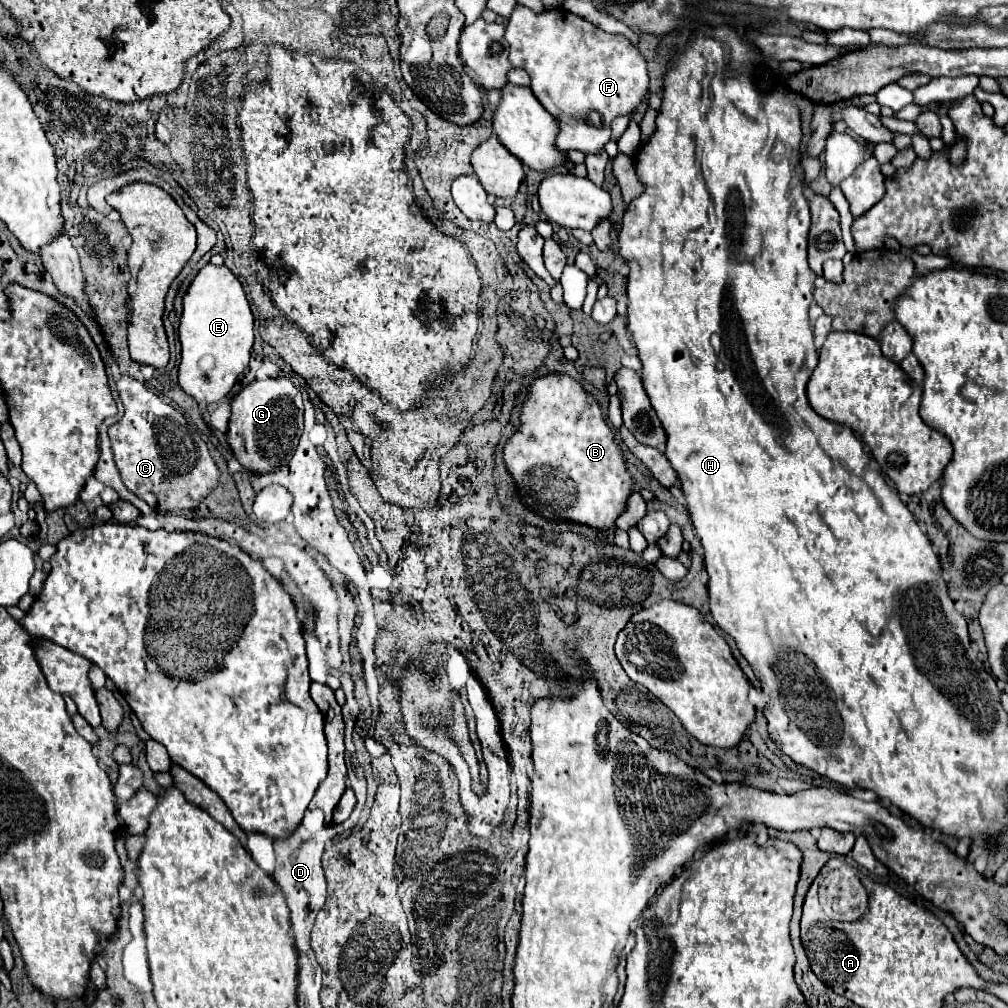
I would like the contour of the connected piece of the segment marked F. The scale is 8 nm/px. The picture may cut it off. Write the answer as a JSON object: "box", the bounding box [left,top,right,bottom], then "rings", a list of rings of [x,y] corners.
{"box":[505,6,649,152],"rings":[[[515,6],[505,40],[511,46],[509,62],[529,74],[535,98],[557,118],[561,152],[599,152],[611,140],[611,120],[633,112],[647,96],[649,76],[641,52],[625,36],[603,32],[561,8],[535,14],[525,6]]]}

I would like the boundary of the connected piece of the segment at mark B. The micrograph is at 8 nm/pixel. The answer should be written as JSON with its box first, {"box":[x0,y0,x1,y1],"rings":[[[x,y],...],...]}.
{"box":[503,374,633,528],"rings":[[[567,374],[541,376],[531,384],[531,392],[521,408],[521,424],[523,426],[519,432],[505,444],[503,460],[507,470],[513,474],[523,500],[531,508],[535,508],[535,502],[539,502],[537,512],[543,516],[557,516],[563,520],[589,524],[593,528],[611,528],[617,516],[625,510],[633,482],[625,470],[615,432],[607,426],[595,398],[591,398],[579,386],[579,382]]]}

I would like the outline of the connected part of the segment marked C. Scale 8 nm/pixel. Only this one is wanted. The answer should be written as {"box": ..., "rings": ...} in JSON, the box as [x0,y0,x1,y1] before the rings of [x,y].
{"box":[109,376,219,512],"rings":[[[121,376],[117,390],[125,406],[125,416],[109,428],[109,438],[115,466],[127,490],[145,500],[157,512],[197,508],[219,480],[219,470],[207,444],[195,428],[187,426],[179,410],[147,390],[143,382],[131,376]]]}

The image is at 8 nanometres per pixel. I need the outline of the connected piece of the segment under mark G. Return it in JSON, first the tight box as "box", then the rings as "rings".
{"box":[227,378,303,474],"rings":[[[267,378],[247,384],[231,402],[231,418],[227,440],[241,462],[253,474],[277,472],[297,450],[297,438],[303,430],[303,402],[299,388],[287,378]]]}

